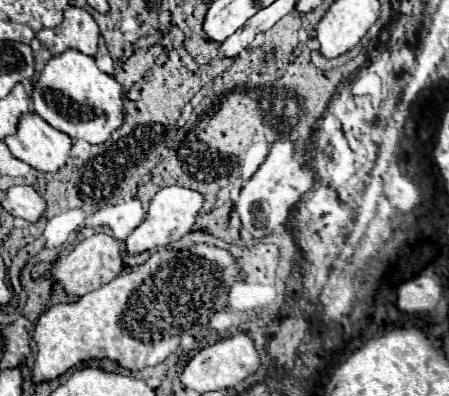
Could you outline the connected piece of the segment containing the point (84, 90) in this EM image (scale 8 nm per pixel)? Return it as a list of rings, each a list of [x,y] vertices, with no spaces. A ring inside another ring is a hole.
[[[66,50],[48,60],[38,82],[34,84],[32,102],[34,112],[40,114],[50,126],[74,140],[86,140],[90,144],[106,142],[110,134],[122,126],[126,116],[122,86],[112,76],[102,72],[94,58],[78,50]]]

